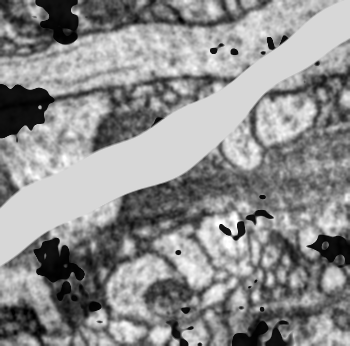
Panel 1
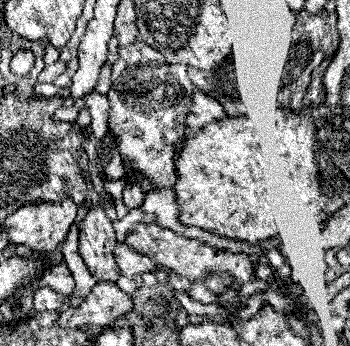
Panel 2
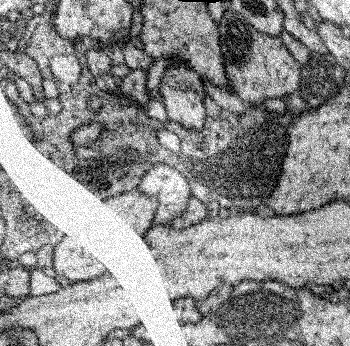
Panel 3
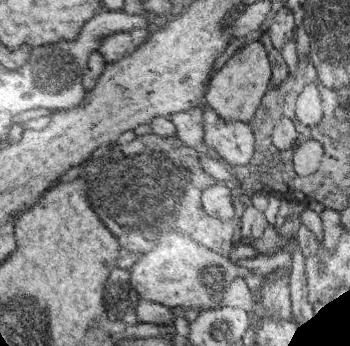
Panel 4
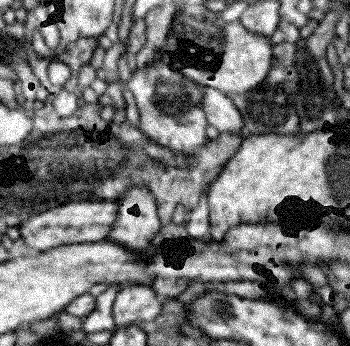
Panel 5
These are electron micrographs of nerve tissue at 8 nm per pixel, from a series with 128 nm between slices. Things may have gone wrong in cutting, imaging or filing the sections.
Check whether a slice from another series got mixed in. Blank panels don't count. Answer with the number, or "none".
none

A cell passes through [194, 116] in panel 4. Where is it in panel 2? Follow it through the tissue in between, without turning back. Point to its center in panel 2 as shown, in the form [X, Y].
[187, 256]

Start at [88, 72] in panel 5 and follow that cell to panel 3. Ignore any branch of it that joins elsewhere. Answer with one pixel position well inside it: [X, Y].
[99, 63]

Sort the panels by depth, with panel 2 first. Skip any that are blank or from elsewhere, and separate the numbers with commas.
2, 5, 1, 3, 4

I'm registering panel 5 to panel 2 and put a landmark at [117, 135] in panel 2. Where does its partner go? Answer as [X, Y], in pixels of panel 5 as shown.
[151, 150]

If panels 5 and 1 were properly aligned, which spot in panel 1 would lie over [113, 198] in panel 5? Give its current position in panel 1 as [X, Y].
[263, 143]

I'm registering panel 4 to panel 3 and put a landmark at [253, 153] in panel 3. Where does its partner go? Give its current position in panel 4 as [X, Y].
[154, 207]

